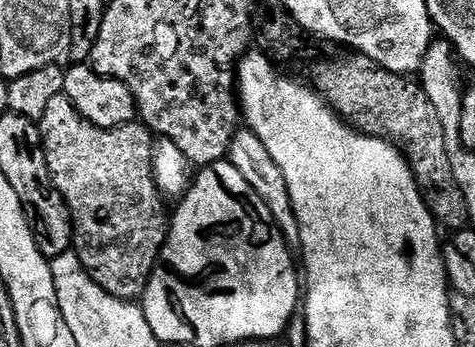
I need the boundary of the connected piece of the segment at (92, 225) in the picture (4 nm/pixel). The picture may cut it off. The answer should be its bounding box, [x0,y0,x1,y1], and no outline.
[41,95,167,302]

